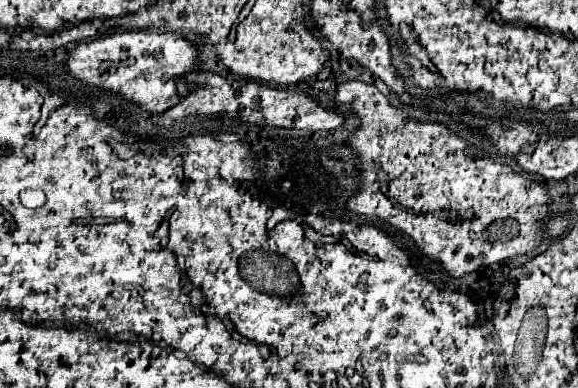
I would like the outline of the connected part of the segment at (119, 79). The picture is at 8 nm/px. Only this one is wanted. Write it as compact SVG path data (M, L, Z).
M124 32L106 38L96 38L90 42L80 42L68 56L66 70L84 84L110 90L138 104L146 112L160 114L178 100L174 78L194 70L194 64L196 64L194 46L174 32L164 34Z

